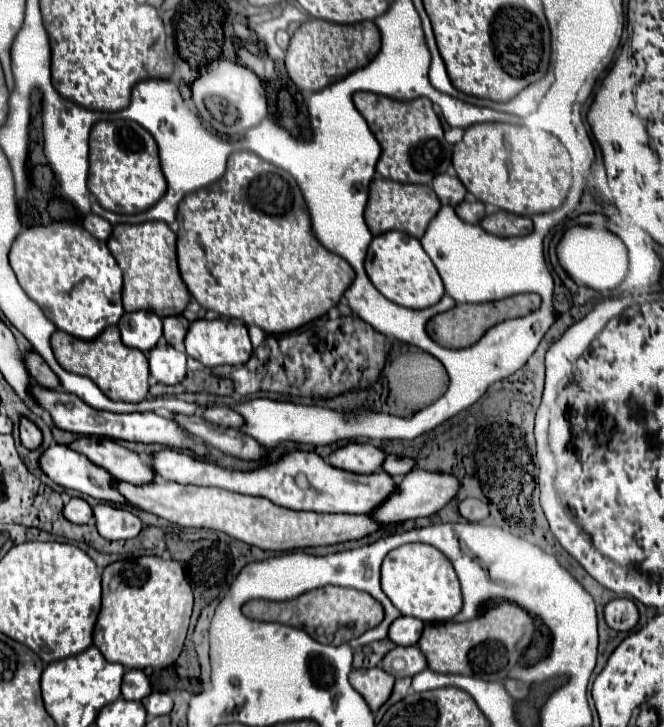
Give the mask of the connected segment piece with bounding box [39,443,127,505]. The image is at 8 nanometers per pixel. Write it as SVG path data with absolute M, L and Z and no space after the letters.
M53 443L45 449L39 459L43 473L65 489L75 489L79 493L91 495L95 499L113 501L115 505L125 505L127 501L111 487L111 475L101 467L93 465L85 455L71 451L67 445Z

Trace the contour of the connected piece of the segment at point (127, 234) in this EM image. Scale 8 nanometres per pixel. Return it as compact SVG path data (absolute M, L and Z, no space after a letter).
M163 221L139 225L119 223L113 227L107 247L123 271L123 307L125 311L155 311L159 317L183 313L189 303L189 291L177 269L175 233Z

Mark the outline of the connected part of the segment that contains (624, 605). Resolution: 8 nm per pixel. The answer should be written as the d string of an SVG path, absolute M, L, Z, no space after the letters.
M619 597L605 605L605 621L615 631L629 631L637 625L639 611L629 597Z

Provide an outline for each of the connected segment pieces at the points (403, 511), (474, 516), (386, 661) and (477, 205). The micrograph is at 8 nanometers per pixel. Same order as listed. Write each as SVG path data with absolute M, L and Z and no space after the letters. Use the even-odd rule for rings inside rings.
M415 467L401 481L397 481L395 491L379 507L373 509L371 519L379 525L387 525L387 523L399 523L399 521L417 519L417 517L429 517L439 509L443 509L455 497L457 489L459 489L459 483L455 483L451 475L439 475L439 473L431 473Z
M463 499L459 503L459 513L467 521L483 521L489 515L489 507L479 499Z
M411 645L411 647L395 647L395 649L391 649L391 651L383 657L381 667L383 667L389 675L395 675L395 677L401 677L401 675L403 675L403 677L413 677L413 675L417 675L419 671L423 671L423 669L427 667L427 661L425 661L423 653L419 651L419 647L415 647L415 645ZM397 657L407 663L407 667L405 667L401 673L391 667L391 661L397 659Z
M465 199L455 207L457 215L467 223L479 223L485 215L485 205L477 199Z

